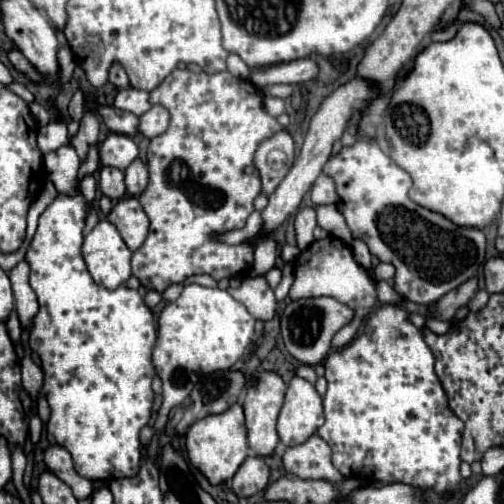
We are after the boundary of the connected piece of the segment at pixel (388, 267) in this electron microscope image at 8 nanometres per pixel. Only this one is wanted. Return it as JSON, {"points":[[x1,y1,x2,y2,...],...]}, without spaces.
{"points":[[380,262,375,267,375,279,377,281,385,280,390,281,395,275,395,267,390,263]]}

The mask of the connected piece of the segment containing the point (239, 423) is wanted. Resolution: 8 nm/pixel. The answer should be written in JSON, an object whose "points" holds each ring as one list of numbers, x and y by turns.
{"points":[[235,403,225,413,207,415,195,421,187,433,187,453,189,453,189,461,209,479,211,485,229,481,239,469,239,465,245,461,245,457,249,455,243,407]]}

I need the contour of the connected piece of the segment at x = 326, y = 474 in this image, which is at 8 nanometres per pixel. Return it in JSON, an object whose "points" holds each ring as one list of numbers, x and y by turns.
{"points":[[319,435,309,437,305,443,287,447,283,453,283,467,299,479,327,479,341,483,343,475,331,463,331,447]]}

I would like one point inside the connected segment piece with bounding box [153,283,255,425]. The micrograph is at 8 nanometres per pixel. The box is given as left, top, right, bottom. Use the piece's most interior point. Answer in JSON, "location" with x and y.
{"location":[205,330]}

